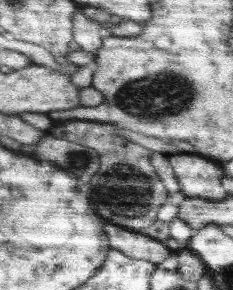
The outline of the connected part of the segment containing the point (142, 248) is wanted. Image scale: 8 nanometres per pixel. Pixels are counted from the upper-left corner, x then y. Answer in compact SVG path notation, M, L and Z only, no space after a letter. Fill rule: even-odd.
M105 225L105 233L109 235L109 245L130 258L142 259L154 264L167 259L173 251L167 249L165 243L155 238L135 233L135 230L125 231L117 225Z

